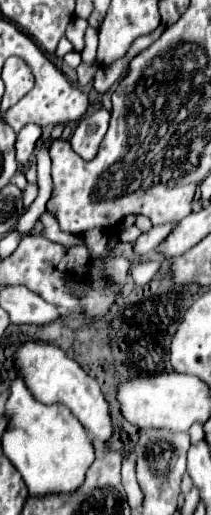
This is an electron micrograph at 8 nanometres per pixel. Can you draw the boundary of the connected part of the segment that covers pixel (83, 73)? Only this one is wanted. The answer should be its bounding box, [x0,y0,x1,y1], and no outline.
[76,63,96,85]

